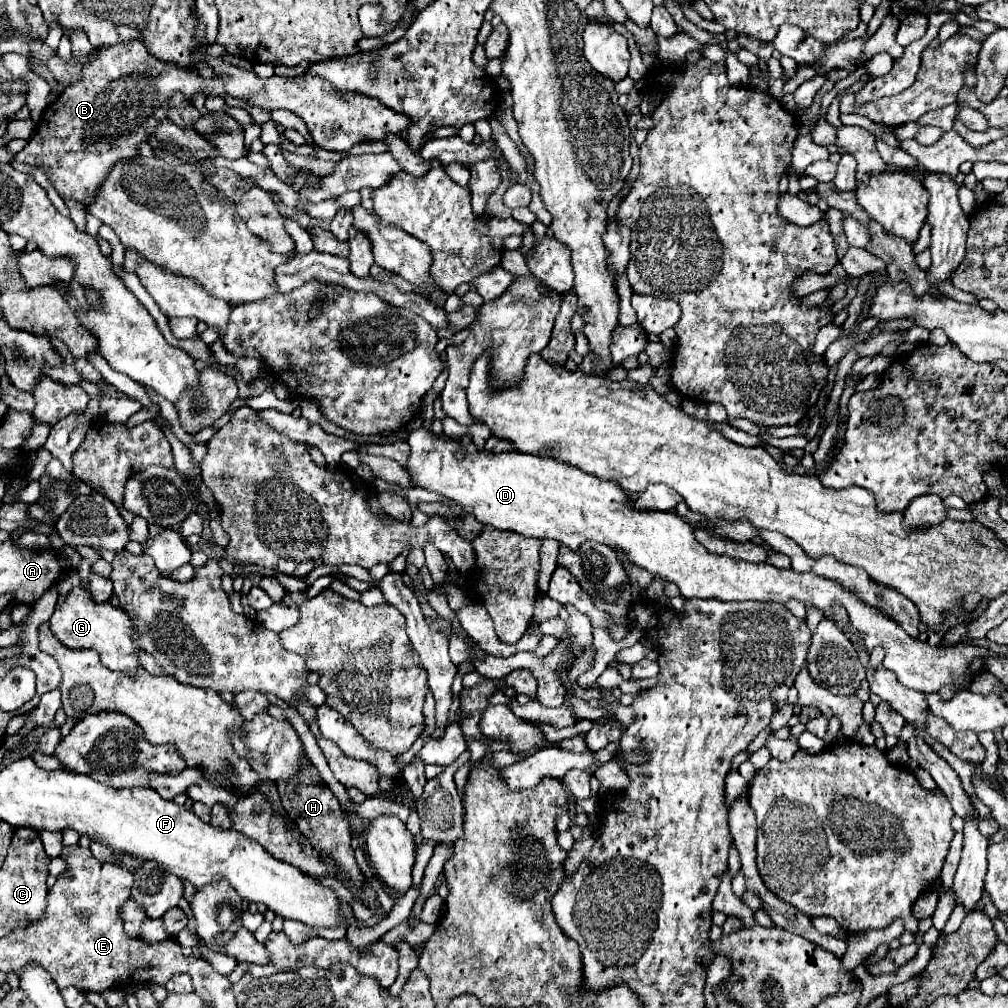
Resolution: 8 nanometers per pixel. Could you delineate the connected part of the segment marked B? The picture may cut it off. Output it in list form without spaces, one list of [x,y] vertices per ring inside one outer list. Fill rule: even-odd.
[[[139,41],[99,47],[97,61],[89,61],[81,71],[81,81],[47,105],[35,137],[15,159],[29,165],[45,165],[49,169],[49,181],[61,197],[89,205],[95,201],[97,189],[111,167],[119,159],[135,157],[137,143],[147,141],[147,133],[151,133],[159,121],[167,119],[165,109],[173,91],[181,91],[187,99],[197,91],[209,97],[225,95],[225,85],[219,79],[205,81],[199,73],[155,59]]]

